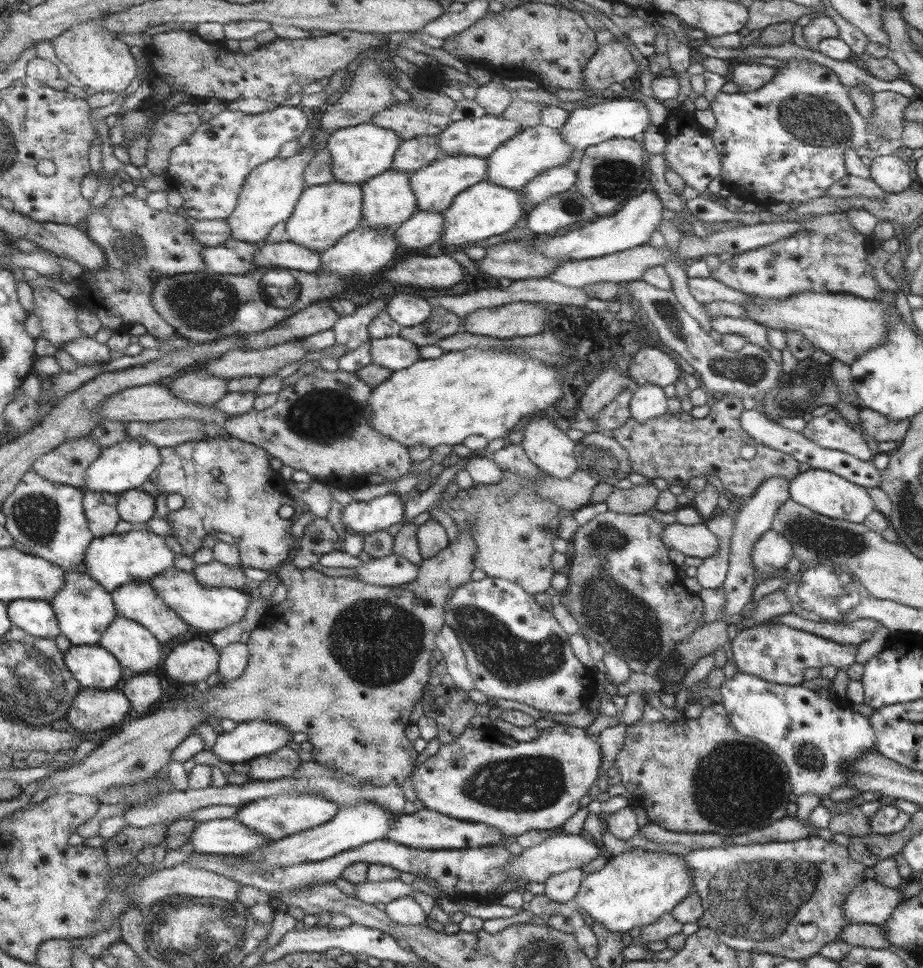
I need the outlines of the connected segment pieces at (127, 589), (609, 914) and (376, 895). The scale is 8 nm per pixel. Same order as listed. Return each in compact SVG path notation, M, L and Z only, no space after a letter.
M138 580L113 592L119 616L131 618L147 627L160 642L178 640L188 634L188 624L164 604L150 583Z
M636 849L611 857L600 871L586 875L572 903L577 910L584 910L586 914L590 914L593 922L599 922L604 928L608 928L608 931L625 934L634 928L651 925L663 914L670 913L690 894L692 886L683 858L661 851Z
M396 880L370 882L355 884L354 896L364 904L374 905L377 902L388 904L395 898L410 895L414 892L412 885Z

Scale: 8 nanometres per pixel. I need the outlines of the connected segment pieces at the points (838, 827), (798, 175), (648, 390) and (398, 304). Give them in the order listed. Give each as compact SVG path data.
M842 801L828 802L826 808L831 812L829 829L832 833L853 837L866 836L872 832L869 818L860 811L860 806Z
M792 58L786 61L786 64L780 65L780 67L775 68L774 77L770 82L764 84L758 90L753 90L747 93L738 92L722 92L716 95L714 101L710 105L712 112L716 118L716 127L711 130L712 142L715 142L716 150L720 154L720 162L723 164L723 173L720 174L722 178L722 185L726 186L728 190L732 192L736 197L745 201L745 203L755 203L757 205L757 211L768 211L769 207L779 203L785 203L790 206L790 210L796 210L798 206L803 205L804 202L810 202L816 198L822 198L828 192L828 188L848 176L846 168L846 158L848 148L850 150L856 151L860 146L866 144L868 140L868 132L866 132L866 122L864 122L864 117L859 113L853 102L851 96L849 95L849 88L846 87L840 80L839 76L828 67L820 65L813 61L807 61L806 59L800 60Z
M655 384L639 385L631 398L629 409L631 417L638 422L648 422L666 414L668 398L663 387Z
M392 294L387 302L387 314L401 327L423 325L434 309L428 299L418 294Z

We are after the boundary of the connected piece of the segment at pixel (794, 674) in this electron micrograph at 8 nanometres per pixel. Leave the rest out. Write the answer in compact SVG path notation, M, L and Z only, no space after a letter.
M764 623L750 626L732 635L728 646L729 657L744 674L752 674L767 682L780 685L798 686L804 682L804 672L808 668L830 665L846 669L856 662L859 646L835 643L820 635L810 634L785 624Z

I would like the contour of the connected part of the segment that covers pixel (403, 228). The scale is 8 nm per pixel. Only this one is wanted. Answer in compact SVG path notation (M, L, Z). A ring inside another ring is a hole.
M417 212L406 223L394 229L399 253L410 248L424 248L440 240L444 231L444 216L441 212Z

